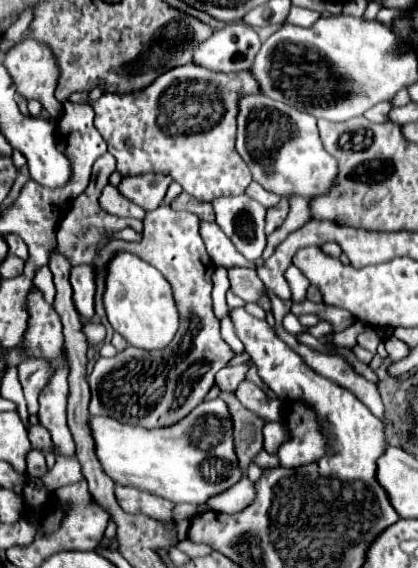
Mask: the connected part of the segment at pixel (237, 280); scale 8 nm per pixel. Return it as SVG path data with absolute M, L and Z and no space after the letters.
M229 268L229 282L231 282L231 292L243 298L245 302L257 304L265 292L265 286L257 278L255 268Z

